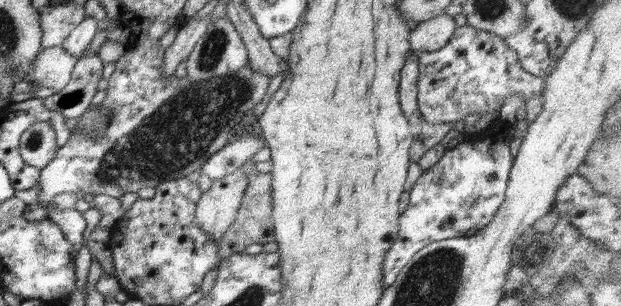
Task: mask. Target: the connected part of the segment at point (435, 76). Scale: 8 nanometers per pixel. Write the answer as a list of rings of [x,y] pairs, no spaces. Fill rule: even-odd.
[[[466,24],[465,26],[460,26],[460,28],[456,28],[454,32],[454,36],[450,38],[450,41],[444,48],[440,48],[438,52],[411,52],[417,58],[419,68],[419,81],[417,82],[418,89],[418,101],[419,101],[419,112],[421,112],[422,118],[425,122],[430,122],[430,124],[446,124],[447,122],[452,122],[453,124],[457,124],[460,126],[468,114],[472,114],[472,112],[478,112],[478,114],[490,114],[495,110],[498,112],[501,109],[501,106],[506,102],[506,99],[513,94],[521,94],[523,98],[532,98],[535,94],[541,94],[544,88],[544,80],[542,77],[533,76],[530,72],[527,72],[522,68],[519,61],[518,53],[516,53],[512,48],[508,48],[506,46],[504,40],[502,38],[495,36],[494,34],[480,31],[472,26]]]

